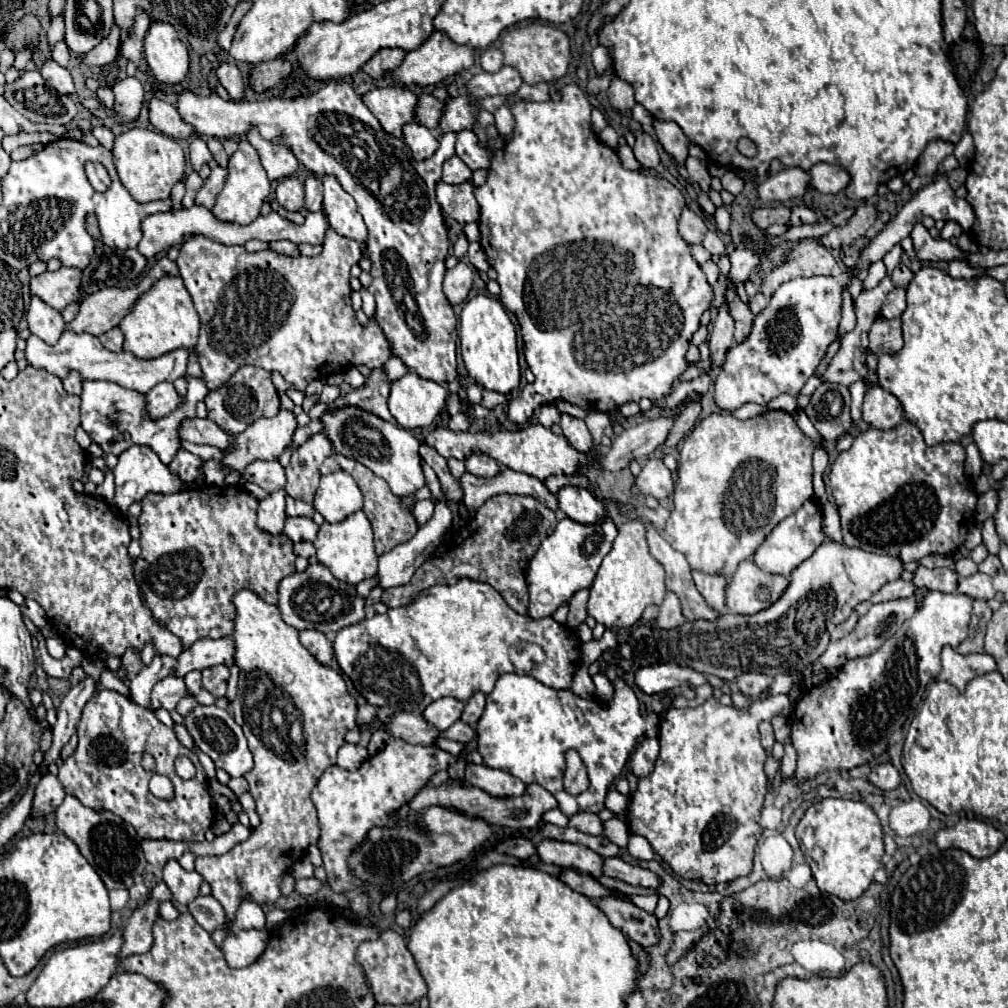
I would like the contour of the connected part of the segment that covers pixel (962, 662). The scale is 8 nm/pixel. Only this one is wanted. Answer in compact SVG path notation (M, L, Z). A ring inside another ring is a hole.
M943 647L941 663L943 663L943 669L937 675L937 681L947 681L947 683L955 685L961 693L963 693L967 681L971 681L973 677L995 671L995 661L991 655L981 653L981 655L965 657L951 647Z

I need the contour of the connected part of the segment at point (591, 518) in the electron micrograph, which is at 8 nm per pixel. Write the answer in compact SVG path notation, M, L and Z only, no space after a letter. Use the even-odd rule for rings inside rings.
M567 485L557 491L559 509L573 521L593 525L605 517L603 503L585 487Z

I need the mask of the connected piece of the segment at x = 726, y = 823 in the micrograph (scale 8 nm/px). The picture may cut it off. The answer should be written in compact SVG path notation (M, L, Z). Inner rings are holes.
M773 695L765 701L751 703L749 711L725 707L715 697L709 697L695 709L671 707L659 721L661 751L655 769L639 779L635 793L629 797L627 825L631 833L645 837L653 851L683 879L713 887L737 877L747 877L753 869L755 845L763 835L757 821L767 793L767 753L761 747L759 724L767 717L787 715L789 711L791 703L787 695Z

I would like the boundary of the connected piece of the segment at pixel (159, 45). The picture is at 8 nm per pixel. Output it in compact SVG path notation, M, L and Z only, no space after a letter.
M151 23L143 55L153 79L161 85L181 83L189 73L189 49L169 23Z

